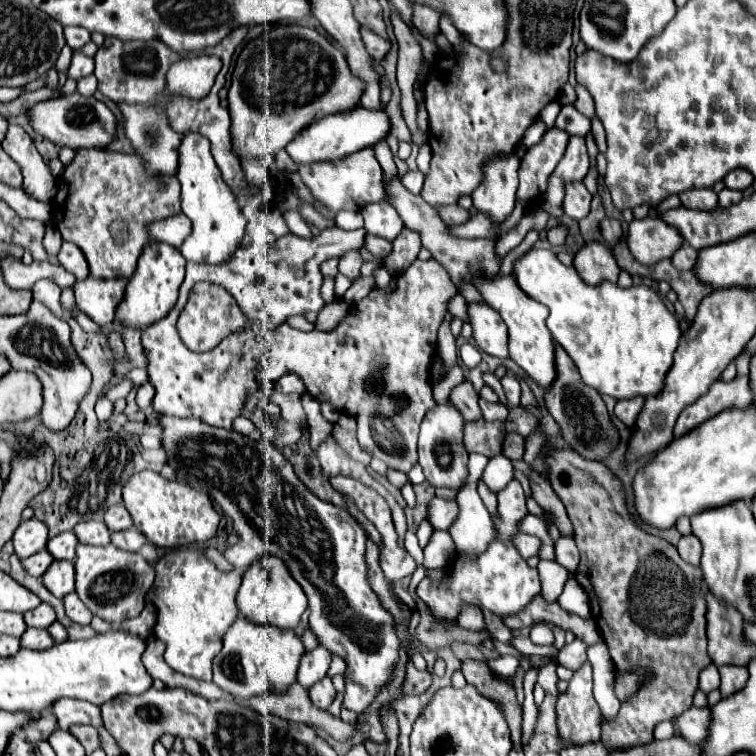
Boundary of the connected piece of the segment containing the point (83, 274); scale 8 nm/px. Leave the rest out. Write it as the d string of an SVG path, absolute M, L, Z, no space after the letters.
M63 241L57 257L59 257L59 263L63 265L63 269L73 273L77 279L87 279L89 277L89 265L87 265L81 249L77 249L77 245L73 245L69 241Z

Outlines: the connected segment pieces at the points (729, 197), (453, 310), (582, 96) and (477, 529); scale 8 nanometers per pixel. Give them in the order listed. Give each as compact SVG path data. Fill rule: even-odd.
M725 187L725 189L719 193L719 205L721 205L721 207L729 207L729 205L741 201L741 199L743 199L743 191L735 191L735 189L727 189L727 187Z
M457 293L455 299L449 303L449 313L459 317L461 321L467 321L467 301Z
M581 85L575 87L577 91L577 101L575 101L575 107L583 113L583 115L595 115L595 109L593 109L593 97L589 97L589 91Z
M471 453L469 455L469 481L465 487L461 487L457 491L457 505L461 509L457 521L453 523L453 529L449 529L455 545L457 545L457 553L465 553L465 557L479 557L481 553L485 553L489 541L493 541L493 537L497 537L497 529L493 529L493 521L489 511L485 509L479 493L477 493L477 481L481 477L481 473L485 471L487 465L487 457L479 455L479 453Z

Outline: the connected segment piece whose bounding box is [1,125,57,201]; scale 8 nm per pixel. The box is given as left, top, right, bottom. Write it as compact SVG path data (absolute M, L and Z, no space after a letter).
M9 125L7 137L1 145L9 151L9 157L21 165L23 189L39 201L51 201L57 191L57 181L25 129L21 125Z

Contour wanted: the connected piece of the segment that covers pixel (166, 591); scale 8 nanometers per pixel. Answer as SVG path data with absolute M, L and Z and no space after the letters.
M175 549L165 553L157 563L157 595L153 605L157 609L155 635L165 643L165 661L171 669L199 679L213 681L213 657L221 651L225 631L239 615L235 595L241 585L243 573L219 571L197 549Z

